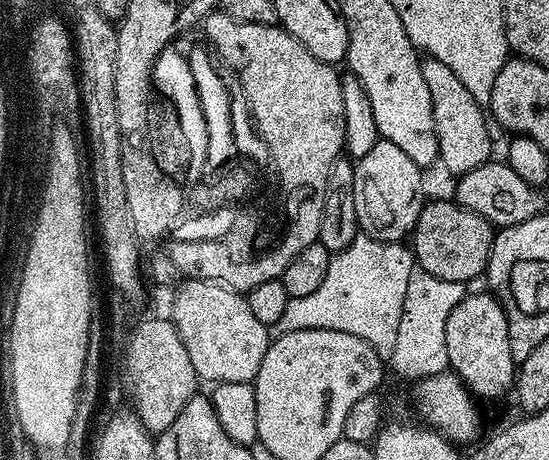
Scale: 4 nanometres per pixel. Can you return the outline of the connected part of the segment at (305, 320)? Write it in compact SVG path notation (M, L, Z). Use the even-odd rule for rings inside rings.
M361 233L346 249L333 254L326 278L314 293L289 299L282 317L270 328L271 338L306 329L354 333L354 337L362 337L371 345L380 359L388 361L397 344L403 301L413 270L414 256L403 242L387 243Z

